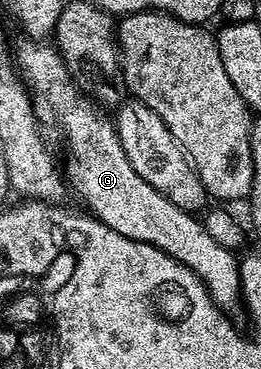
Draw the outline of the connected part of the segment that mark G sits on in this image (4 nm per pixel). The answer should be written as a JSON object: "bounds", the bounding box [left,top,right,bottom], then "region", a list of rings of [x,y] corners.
{"bounds":[16,39,243,315],"region":[[[26,39],[23,42],[23,45],[19,49],[17,46],[16,49],[16,64],[22,80],[26,82],[26,87],[30,90],[39,126],[51,125],[62,136],[62,145],[66,148],[64,177],[72,193],[75,193],[80,200],[86,201],[87,207],[85,206],[85,208],[97,220],[103,221],[112,231],[133,241],[148,243],[152,247],[164,251],[172,259],[184,263],[184,267],[191,269],[205,283],[208,295],[214,300],[215,307],[227,315],[234,315],[234,312],[240,309],[243,304],[242,280],[238,270],[240,261],[235,250],[220,247],[220,243],[216,243],[216,239],[212,239],[212,235],[208,235],[201,220],[193,212],[176,207],[176,203],[172,203],[172,199],[160,195],[160,191],[156,191],[156,187],[152,187],[152,183],[144,183],[144,179],[140,179],[140,175],[136,175],[132,163],[128,163],[128,155],[124,155],[124,147],[120,143],[118,130],[114,128],[113,120],[109,116],[105,117],[102,114],[105,112],[91,101],[70,78],[70,72],[66,69],[66,60],[53,44],[43,43],[38,39]]]}

